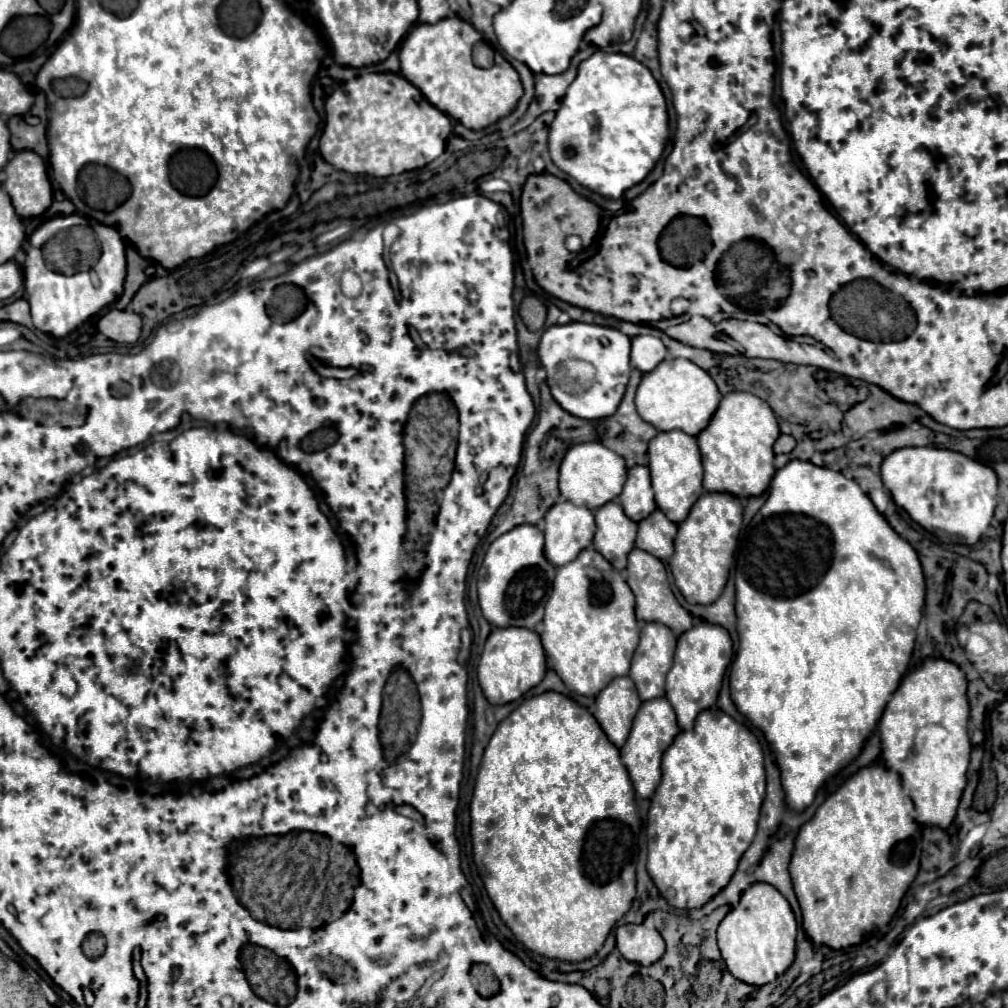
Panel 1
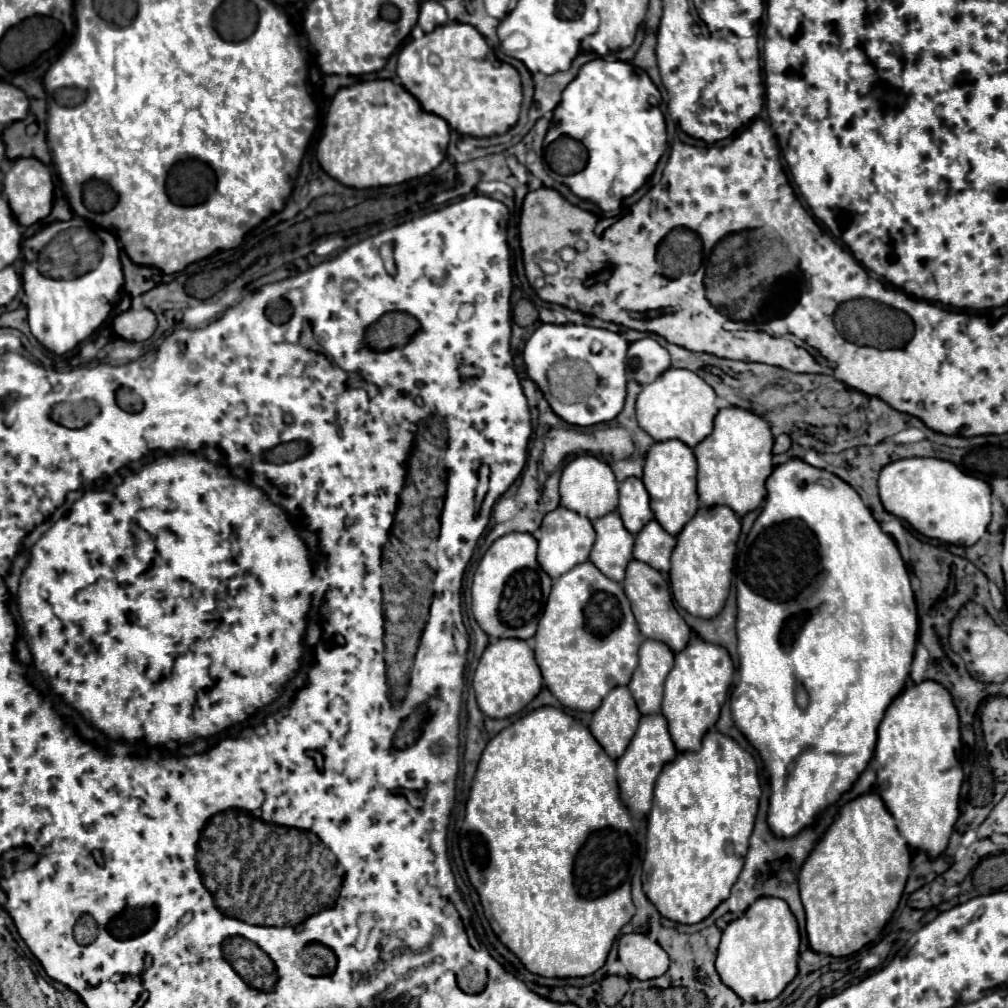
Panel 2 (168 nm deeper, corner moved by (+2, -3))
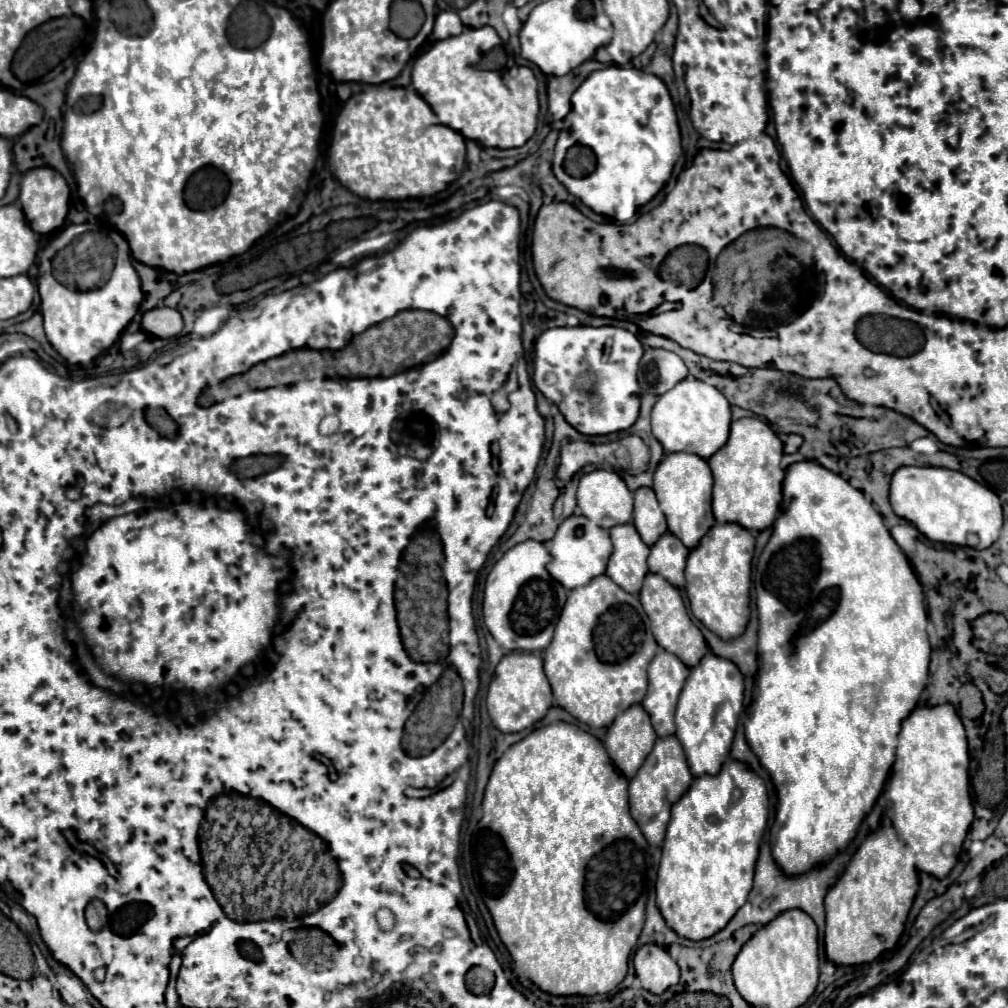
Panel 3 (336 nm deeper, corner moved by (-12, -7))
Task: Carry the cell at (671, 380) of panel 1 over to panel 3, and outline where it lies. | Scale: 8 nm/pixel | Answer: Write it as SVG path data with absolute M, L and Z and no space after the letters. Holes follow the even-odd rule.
M692 376L678 382L672 390L658 396L652 408L652 434L666 452L690 452L708 460L716 450L728 442L730 432L730 404L726 396L714 386Z

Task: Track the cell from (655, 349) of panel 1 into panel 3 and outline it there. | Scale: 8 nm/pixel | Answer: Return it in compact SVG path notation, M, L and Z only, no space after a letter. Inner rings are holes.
M646 348L638 372L638 384L642 388L642 394L650 392L654 396L660 396L674 388L686 376L688 368L684 366L680 356L662 348Z

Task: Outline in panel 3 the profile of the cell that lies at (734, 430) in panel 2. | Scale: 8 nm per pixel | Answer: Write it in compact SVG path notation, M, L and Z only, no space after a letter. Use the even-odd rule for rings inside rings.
M740 418L732 422L730 438L710 460L714 474L712 510L716 522L736 522L746 530L766 530L774 524L782 500L784 470L780 468L782 442L774 430L758 418Z

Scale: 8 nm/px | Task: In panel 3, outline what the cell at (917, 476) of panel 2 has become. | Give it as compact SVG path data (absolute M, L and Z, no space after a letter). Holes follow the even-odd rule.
M934 466L898 468L890 482L890 504L896 516L912 522L932 542L984 550L1000 536L1002 506L998 496L962 472Z

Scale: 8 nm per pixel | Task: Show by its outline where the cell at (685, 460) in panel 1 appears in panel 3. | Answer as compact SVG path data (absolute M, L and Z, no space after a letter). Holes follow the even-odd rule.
M674 452L666 454L660 462L660 466L654 472L654 486L652 486L660 510L666 516L668 530L676 534L692 550L696 542L712 528L714 514L712 514L712 472L706 460L702 460L696 454L688 452Z

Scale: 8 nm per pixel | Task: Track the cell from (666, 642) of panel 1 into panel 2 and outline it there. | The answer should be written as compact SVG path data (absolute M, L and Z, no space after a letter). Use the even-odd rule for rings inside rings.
M644 640L638 650L638 666L632 674L632 680L628 684L628 690L634 694L634 700L638 702L638 710L642 714L656 714L662 704L662 686L666 680L666 674L672 670L674 664L674 652L664 642Z

